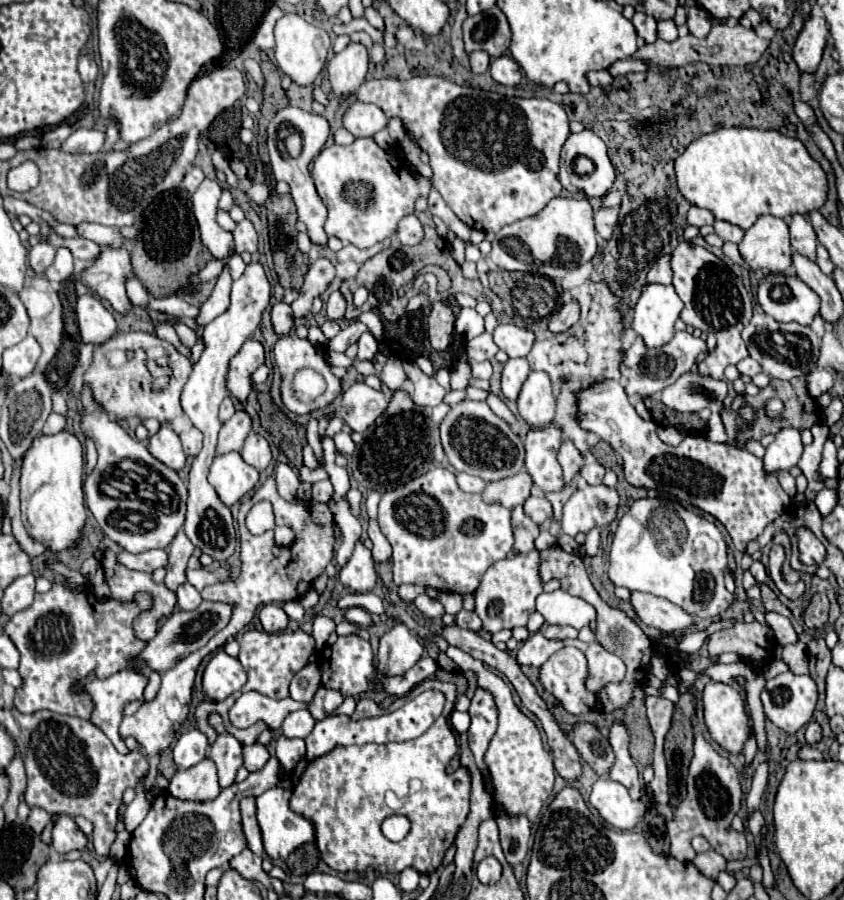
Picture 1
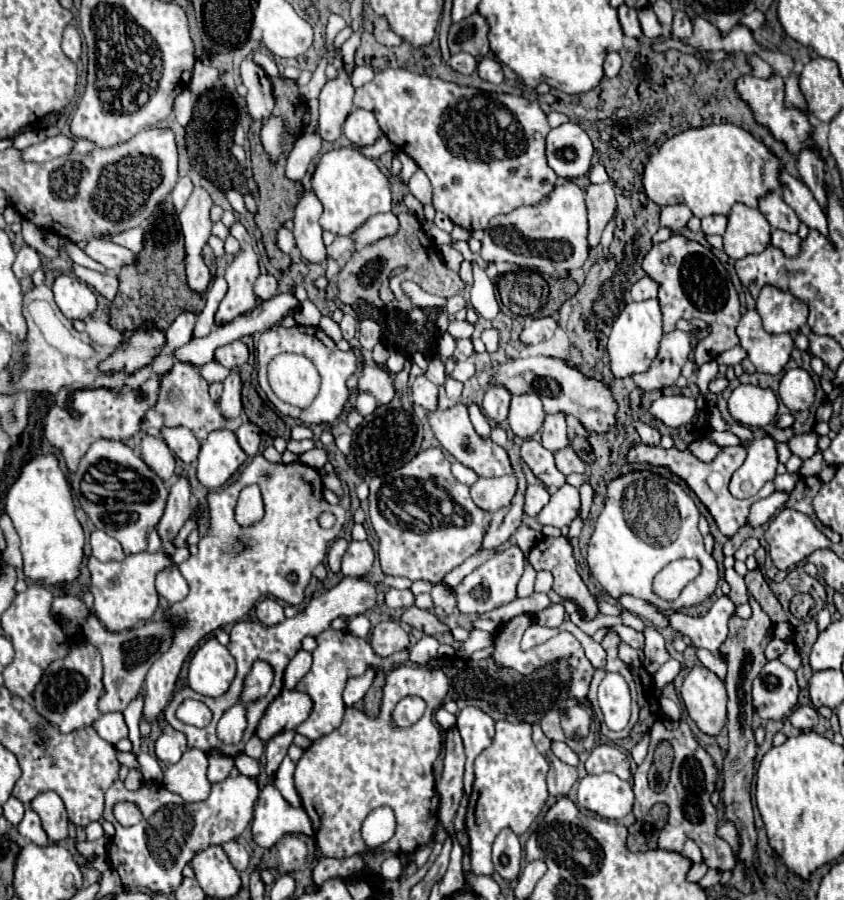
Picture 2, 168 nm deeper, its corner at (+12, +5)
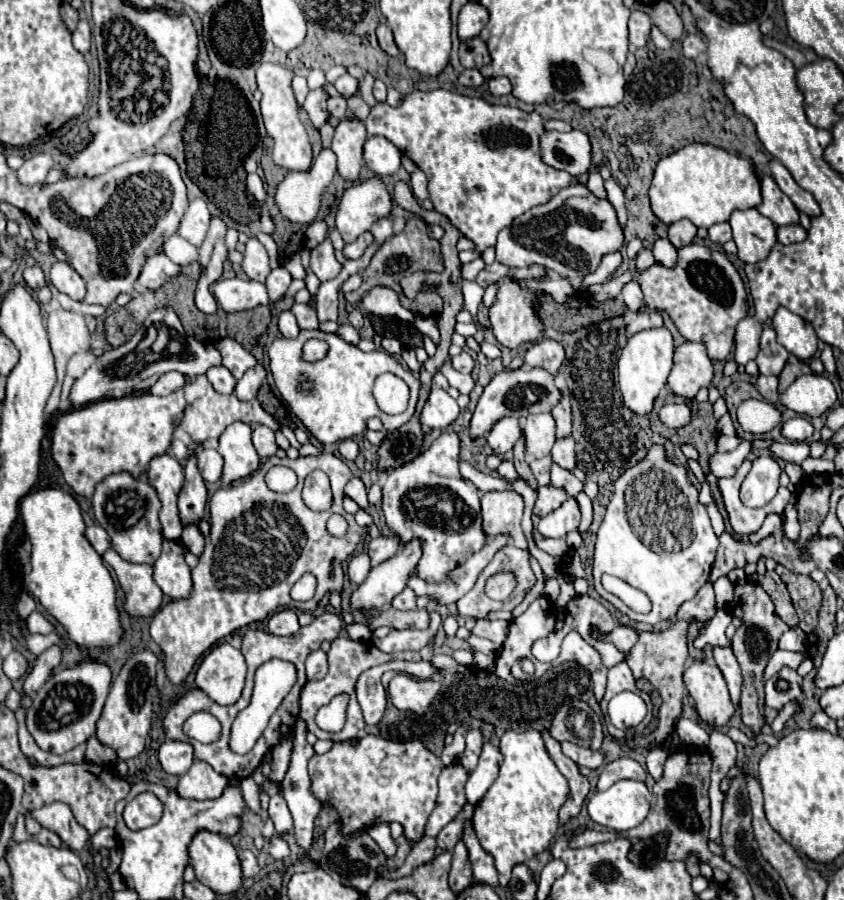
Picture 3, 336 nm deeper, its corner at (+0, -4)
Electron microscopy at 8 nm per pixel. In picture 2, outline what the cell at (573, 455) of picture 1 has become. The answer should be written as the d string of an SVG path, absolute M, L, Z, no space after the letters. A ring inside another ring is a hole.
M556 412L556 414L548 414L542 426L542 434L540 434L540 442L544 448L548 448L550 452L556 452L558 448L568 446L568 438L566 438L566 422L564 422L564 414Z

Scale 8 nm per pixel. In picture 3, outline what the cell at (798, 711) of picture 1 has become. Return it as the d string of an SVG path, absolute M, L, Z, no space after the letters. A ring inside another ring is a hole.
M780 669L766 681L766 707L780 711L784 705L802 697L802 677L790 669Z

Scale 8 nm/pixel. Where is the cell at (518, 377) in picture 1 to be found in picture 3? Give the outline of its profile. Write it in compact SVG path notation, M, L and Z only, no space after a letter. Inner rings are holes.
M502 417L494 423L494 427L488 433L488 445L496 455L502 455L514 447L514 443L520 439L522 429L520 421L516 417Z

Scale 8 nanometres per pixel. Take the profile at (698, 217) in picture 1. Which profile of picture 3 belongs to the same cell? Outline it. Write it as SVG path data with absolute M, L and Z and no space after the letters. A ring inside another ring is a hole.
M680 219L680 221L676 221L676 223L670 225L668 237L670 237L670 241L672 241L672 245L674 245L676 249L686 247L686 245L690 245L690 243L694 241L694 237L696 237L696 227L694 227L688 219Z

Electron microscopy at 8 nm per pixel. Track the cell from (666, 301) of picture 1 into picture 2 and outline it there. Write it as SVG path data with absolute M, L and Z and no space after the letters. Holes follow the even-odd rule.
M644 300L644 302L630 302L616 318L612 332L608 336L608 356L610 356L610 370L614 378L632 378L632 374L648 370L652 358L658 354L662 338L662 312L658 300Z

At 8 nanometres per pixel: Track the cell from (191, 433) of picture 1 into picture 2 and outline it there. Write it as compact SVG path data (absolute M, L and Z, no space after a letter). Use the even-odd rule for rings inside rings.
M162 428L162 438L168 442L170 450L186 464L192 464L198 456L200 444L188 428Z

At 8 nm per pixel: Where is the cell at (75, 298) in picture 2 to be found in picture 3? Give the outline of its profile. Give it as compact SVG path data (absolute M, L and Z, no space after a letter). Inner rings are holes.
M54 263L50 271L50 281L60 293L68 295L74 301L82 301L86 297L84 279L68 263Z

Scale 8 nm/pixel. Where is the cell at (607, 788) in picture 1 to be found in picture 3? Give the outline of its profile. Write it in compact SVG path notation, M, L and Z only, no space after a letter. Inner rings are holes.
M618 781L604 791L596 791L588 801L594 823L628 831L640 825L650 811L650 791L640 781Z

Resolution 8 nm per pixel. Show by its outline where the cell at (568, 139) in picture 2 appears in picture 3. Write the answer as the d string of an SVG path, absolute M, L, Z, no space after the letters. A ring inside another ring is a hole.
M546 131L540 139L544 161L554 167L568 171L572 177L588 173L592 165L592 145L586 133L582 131Z

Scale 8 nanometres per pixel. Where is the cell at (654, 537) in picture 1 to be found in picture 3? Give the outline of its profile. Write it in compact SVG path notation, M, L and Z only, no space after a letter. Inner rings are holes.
M660 445L652 447L648 455L636 465L624 471L620 479L614 483L614 493L610 497L606 517L598 529L596 537L596 551L594 551L594 585L600 593L600 577L604 573L614 575L628 585L644 591L652 601L652 611L646 615L632 615L632 619L642 623L658 623L664 619L676 619L676 613L680 605L688 599L692 599L700 587L704 587L710 581L710 567L714 563L718 549L718 537L712 531L710 517L706 509L698 501L698 491L694 485L690 485L686 477L686 467L678 463L666 461L664 449ZM674 539L672 547L666 545L666 541Z

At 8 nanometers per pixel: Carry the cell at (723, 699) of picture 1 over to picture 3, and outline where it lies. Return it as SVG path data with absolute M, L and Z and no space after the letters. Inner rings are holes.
M702 661L692 663L684 671L684 685L694 699L700 719L706 725L720 729L732 719L736 707L728 695L726 681L716 665L706 665Z

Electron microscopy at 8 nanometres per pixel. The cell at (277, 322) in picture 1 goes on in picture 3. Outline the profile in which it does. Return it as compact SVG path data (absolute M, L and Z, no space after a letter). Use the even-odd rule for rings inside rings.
M276 267L272 269L272 273L266 277L266 289L268 289L268 297L272 303L276 303L278 299L284 297L284 293L288 291L292 283L290 273L284 267Z

